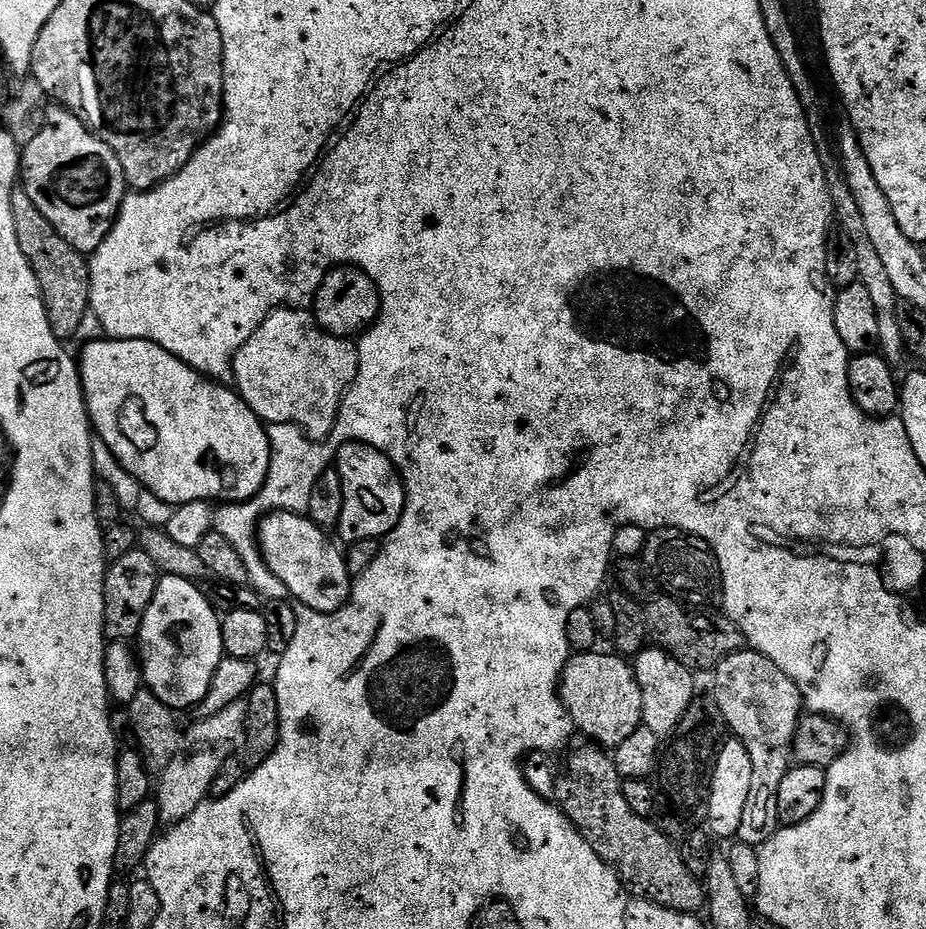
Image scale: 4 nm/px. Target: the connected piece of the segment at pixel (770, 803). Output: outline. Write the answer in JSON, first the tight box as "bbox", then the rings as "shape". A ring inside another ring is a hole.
{"bbox":[712,650,802,846],"shape":[[[751,650],[730,653],[725,660],[721,660],[716,665],[714,675],[716,675],[712,680],[713,686],[716,687],[714,699],[718,710],[722,710],[722,718],[727,731],[744,744],[753,762],[750,794],[747,795],[741,825],[738,826],[736,836],[739,843],[762,846],[781,827],[780,819],[778,818],[776,791],[778,790],[778,785],[782,783],[782,778],[786,778],[788,769],[794,760],[792,739],[802,715],[800,691],[798,686],[794,686],[792,679],[786,674],[782,674],[782,670],[778,670],[778,666],[774,666],[774,662],[770,662],[770,658],[766,658],[760,652]]]}

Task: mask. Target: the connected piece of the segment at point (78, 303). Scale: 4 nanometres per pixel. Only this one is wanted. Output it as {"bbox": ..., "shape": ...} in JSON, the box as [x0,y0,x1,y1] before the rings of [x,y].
{"bbox":[10,186,92,341],"shape":[[[23,186],[12,190],[10,210],[14,214],[14,234],[18,234],[18,246],[30,266],[34,270],[34,278],[38,278],[40,297],[44,299],[46,314],[50,322],[50,330],[60,341],[68,339],[84,324],[84,315],[87,317],[92,303],[92,279],[88,273],[89,261],[85,253],[74,250],[50,222],[34,202],[30,202],[30,194],[26,194]]]}

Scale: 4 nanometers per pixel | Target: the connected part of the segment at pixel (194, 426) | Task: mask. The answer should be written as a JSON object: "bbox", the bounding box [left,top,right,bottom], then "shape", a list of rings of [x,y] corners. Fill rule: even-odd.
{"bbox":[78,338,272,506],"shape":[[[103,338],[88,344],[84,353],[78,356],[78,367],[80,369],[80,387],[84,390],[84,405],[88,408],[88,418],[98,437],[99,443],[106,445],[112,451],[112,456],[126,471],[137,480],[141,486],[153,492],[160,500],[171,506],[189,504],[199,500],[209,502],[226,502],[229,505],[238,504],[253,499],[260,493],[264,483],[268,481],[268,467],[272,451],[268,446],[268,433],[265,425],[256,417],[248,404],[240,399],[239,395],[231,387],[220,382],[213,382],[209,377],[195,372],[188,364],[183,364],[174,354],[162,350],[160,344],[149,340],[117,340],[115,338]]]}

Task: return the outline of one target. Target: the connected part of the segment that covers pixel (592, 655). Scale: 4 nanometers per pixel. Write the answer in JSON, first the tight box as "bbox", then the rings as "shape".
{"bbox":[558,650,644,750],"shape":[[[589,650],[573,655],[564,665],[564,671],[558,681],[558,695],[564,709],[568,711],[568,717],[573,725],[580,728],[589,736],[589,741],[603,746],[608,750],[619,749],[620,745],[634,734],[642,726],[644,715],[642,714],[642,690],[636,681],[636,673],[633,665],[623,655],[603,656],[597,650]]]}

